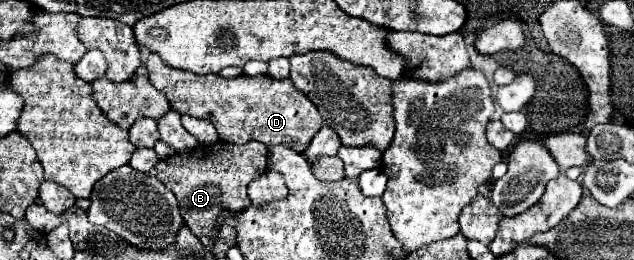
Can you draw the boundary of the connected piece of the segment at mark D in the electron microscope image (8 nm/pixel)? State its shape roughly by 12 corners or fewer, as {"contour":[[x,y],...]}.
{"contour":[[146,61],[172,109],[220,139],[304,153],[324,125],[290,79]]}

